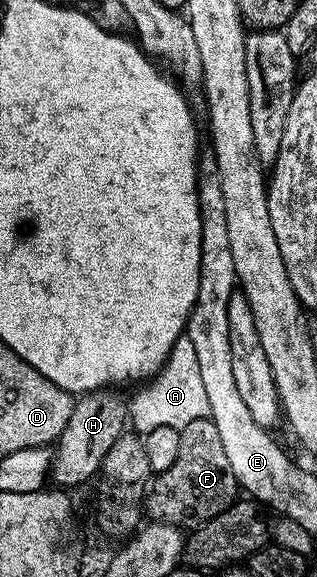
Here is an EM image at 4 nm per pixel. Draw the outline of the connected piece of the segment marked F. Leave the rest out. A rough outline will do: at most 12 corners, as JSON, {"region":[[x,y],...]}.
{"region":[[211,419],[181,430],[179,458],[144,500],[154,521],[211,522],[239,485]]}

